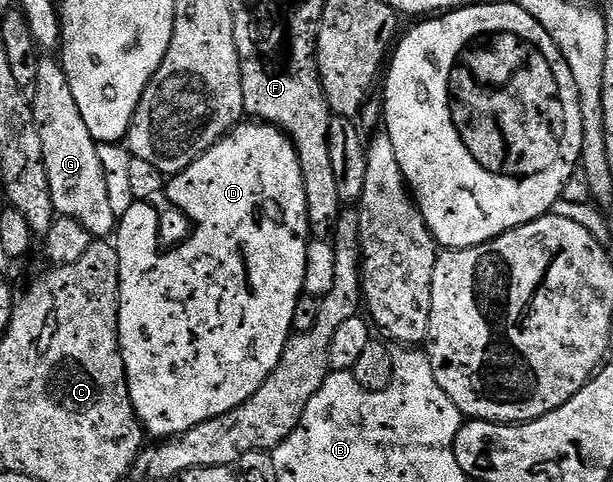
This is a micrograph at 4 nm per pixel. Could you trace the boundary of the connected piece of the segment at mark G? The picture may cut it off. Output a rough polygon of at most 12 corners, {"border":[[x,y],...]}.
{"border":[[38,58],[31,106],[54,212],[108,238],[97,143],[65,70]]}

